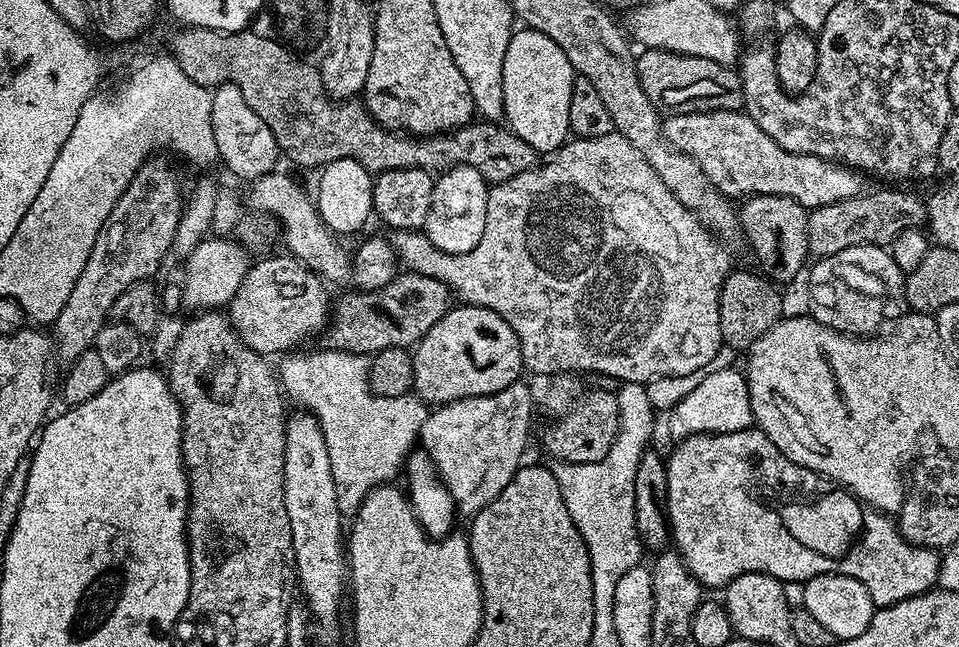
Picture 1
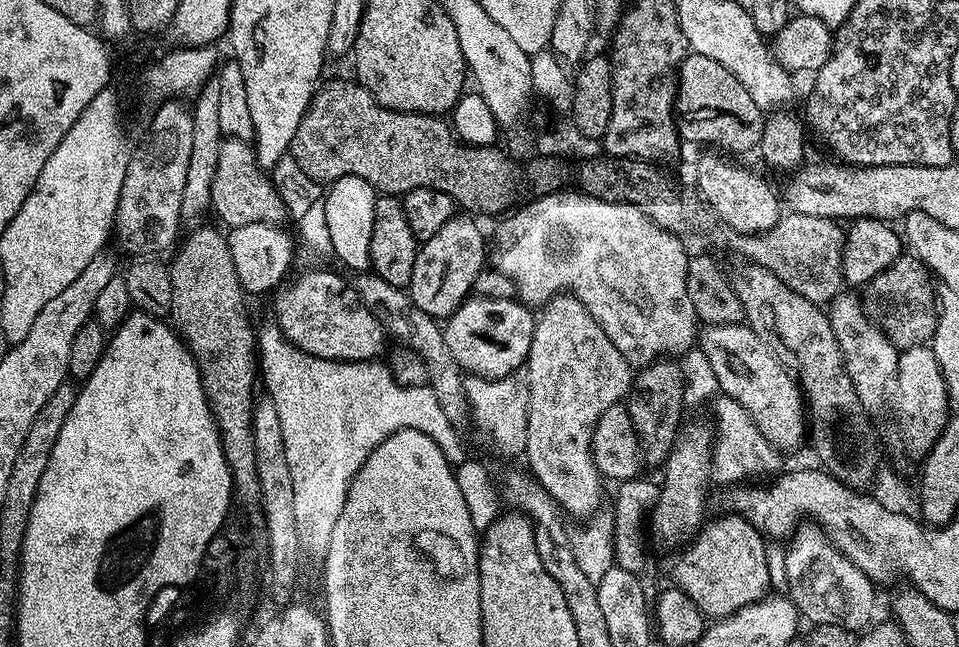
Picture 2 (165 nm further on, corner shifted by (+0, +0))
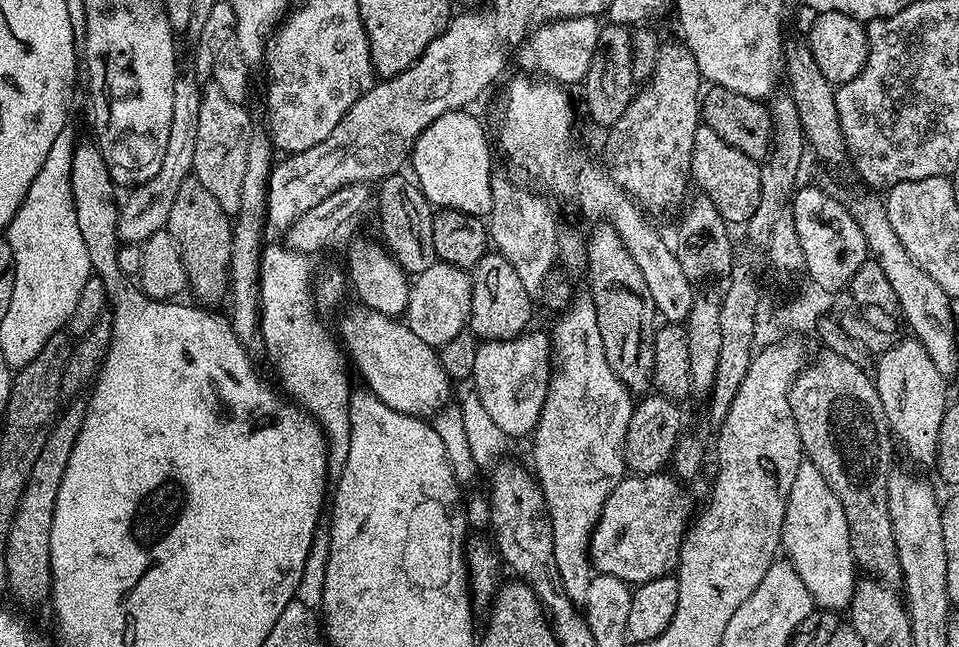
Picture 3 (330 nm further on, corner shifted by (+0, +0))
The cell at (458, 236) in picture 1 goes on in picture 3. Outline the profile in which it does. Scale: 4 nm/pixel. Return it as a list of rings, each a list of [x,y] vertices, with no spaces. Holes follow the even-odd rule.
[[[437,262],[411,281],[406,323],[422,342],[439,350],[468,328],[471,305],[472,276],[458,264]]]

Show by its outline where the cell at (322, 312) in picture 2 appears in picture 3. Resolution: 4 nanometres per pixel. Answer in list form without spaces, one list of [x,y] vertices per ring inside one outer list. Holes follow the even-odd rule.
[[[355,306],[344,317],[340,320],[340,332],[348,346],[348,352],[352,355],[353,360],[356,362],[357,368],[360,370],[361,376],[364,378],[367,391],[373,392],[374,395],[379,398],[379,400],[386,406],[390,406],[394,410],[398,410],[402,414],[407,416],[418,416],[421,418],[432,418],[437,415],[449,403],[449,398],[453,395],[454,384],[453,381],[449,379],[449,376],[444,369],[443,362],[440,361],[440,353],[437,349],[431,348],[426,342],[422,342],[422,338],[418,338],[418,334],[414,334],[414,330],[410,330],[407,323],[401,322],[399,319],[386,316],[384,314],[378,314],[374,310],[363,306]]]

